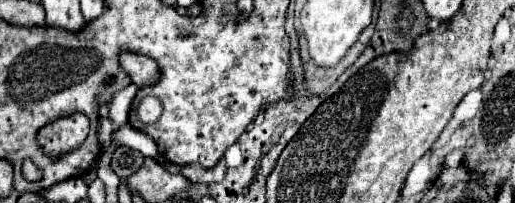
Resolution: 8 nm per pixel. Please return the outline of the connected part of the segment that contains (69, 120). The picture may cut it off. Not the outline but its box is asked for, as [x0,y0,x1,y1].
[37,113,89,157]

